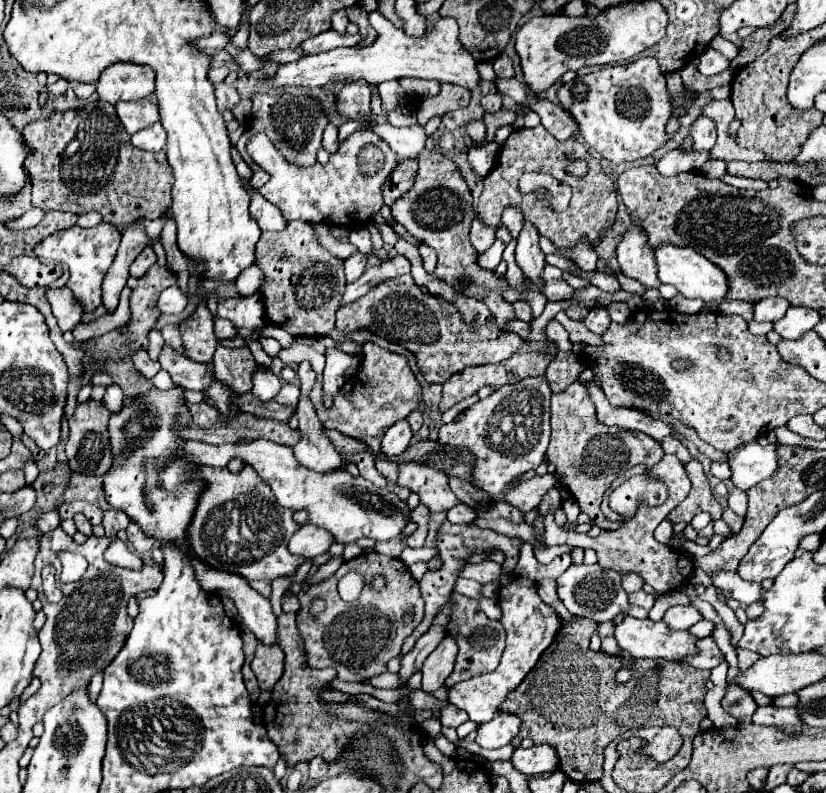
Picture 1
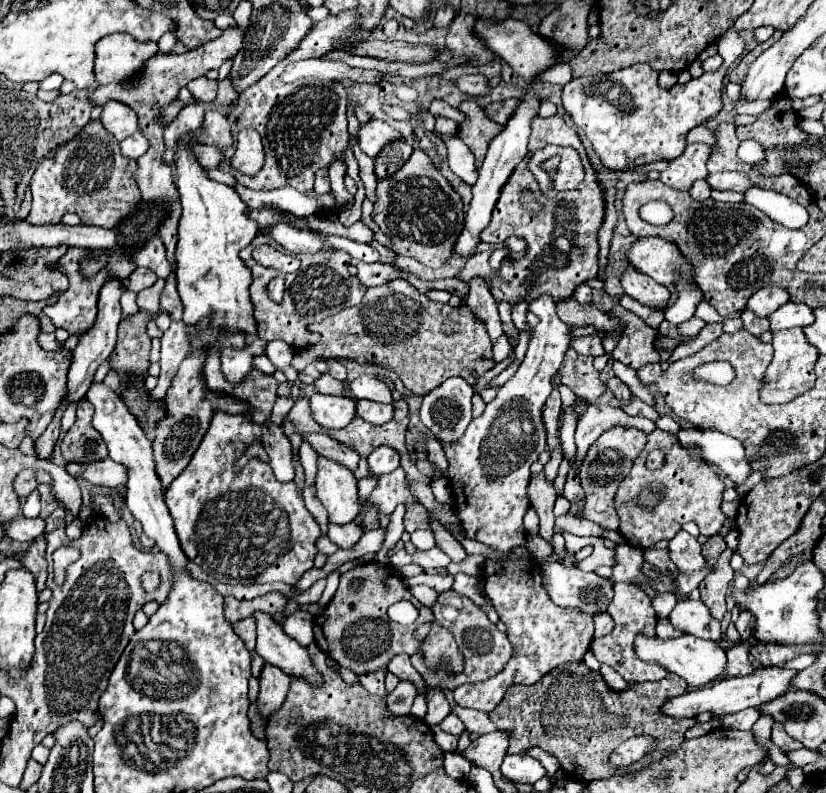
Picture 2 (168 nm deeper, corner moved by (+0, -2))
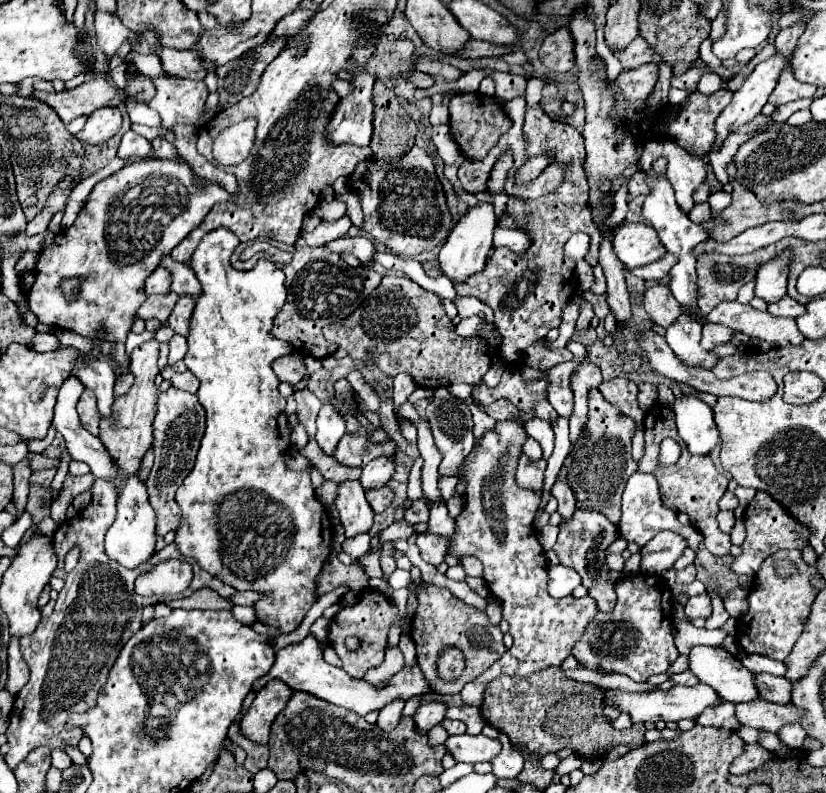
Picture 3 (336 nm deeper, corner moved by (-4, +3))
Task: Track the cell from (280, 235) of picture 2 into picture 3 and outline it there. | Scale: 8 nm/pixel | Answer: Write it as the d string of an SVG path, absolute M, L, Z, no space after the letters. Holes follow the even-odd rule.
M340 237L332 243L326 243L328 249L336 251L336 253L352 253L360 259L362 265L368 265L374 261L374 253L376 253L376 245L368 239L368 237Z

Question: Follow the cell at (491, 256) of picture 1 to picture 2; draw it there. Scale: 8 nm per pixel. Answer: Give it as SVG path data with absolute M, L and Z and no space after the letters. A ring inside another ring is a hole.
M472 278L468 284L470 284L468 286L470 296L466 302L468 302L468 306L472 306L476 310L476 314L480 318L484 318L490 338L496 340L502 334L502 322L500 322L500 314L498 314L494 296L488 288L488 282L484 278Z

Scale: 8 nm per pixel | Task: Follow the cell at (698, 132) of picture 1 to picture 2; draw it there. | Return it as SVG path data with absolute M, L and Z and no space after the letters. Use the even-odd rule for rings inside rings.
M690 144L682 152L682 156L670 160L668 168L660 172L660 180L666 186L672 186L676 190L690 190L694 180L706 178L706 160L710 156L712 148L708 144Z

